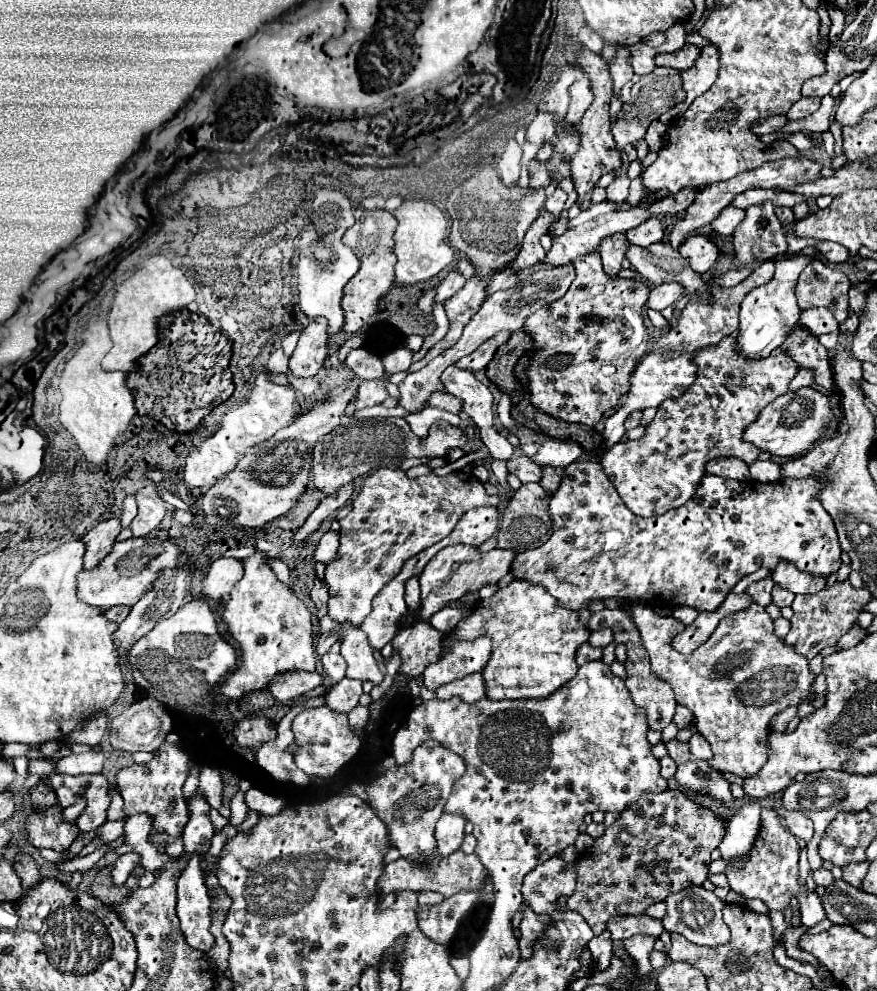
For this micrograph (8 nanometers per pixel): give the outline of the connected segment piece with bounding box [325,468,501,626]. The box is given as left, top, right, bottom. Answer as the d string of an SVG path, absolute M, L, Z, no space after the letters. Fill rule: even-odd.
M379 468L371 476L367 476L361 492L355 496L353 510L339 520L339 550L337 558L333 558L325 566L325 584L329 588L329 616L337 622L349 622L351 626L359 626L365 616L371 612L371 600L379 594L379 590L393 580L401 566L421 550L433 546L441 538L445 538L453 526L459 522L461 514L479 506L499 506L499 496L489 496L483 484L469 472L451 472L447 476L417 476L409 478L401 468Z

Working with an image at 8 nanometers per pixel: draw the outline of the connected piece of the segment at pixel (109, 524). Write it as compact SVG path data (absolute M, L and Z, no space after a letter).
M117 518L99 522L93 530L89 530L81 540L87 546L87 552L83 556L83 568L93 568L97 566L97 562L101 558L105 558L105 554L109 554L111 544L115 542L117 534L121 532L121 522Z

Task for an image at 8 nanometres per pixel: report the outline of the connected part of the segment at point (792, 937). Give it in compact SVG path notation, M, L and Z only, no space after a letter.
M769 912L769 918L771 918L771 928L773 928L775 944L783 944L789 958L809 962L809 964L813 964L817 968L817 960L811 958L811 954L805 954L805 952L797 950L797 938L801 938L805 934L806 927L803 925L796 928L789 926L781 912Z

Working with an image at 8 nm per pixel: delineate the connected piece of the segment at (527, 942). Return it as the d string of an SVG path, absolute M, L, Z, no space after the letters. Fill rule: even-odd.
M525 908L521 926L519 926L519 930L521 930L521 938L519 938L521 958L529 958L531 944L537 940L537 934L541 934L543 928L545 928L545 918L537 918L529 908Z

